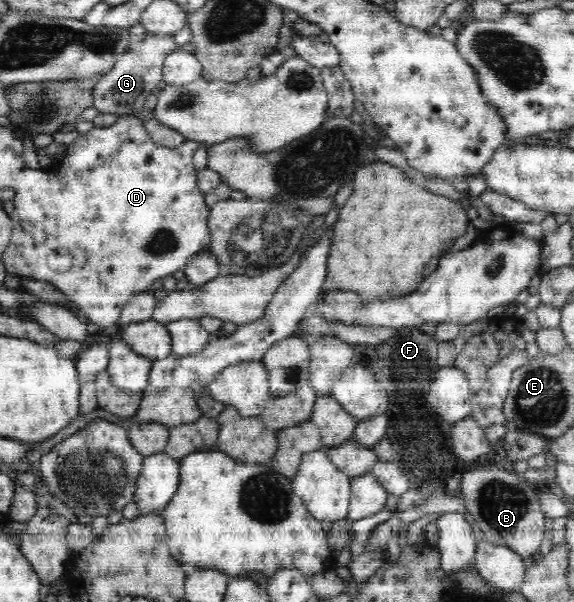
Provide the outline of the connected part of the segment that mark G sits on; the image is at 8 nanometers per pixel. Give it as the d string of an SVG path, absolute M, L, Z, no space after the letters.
M147 34L140 41L130 45L114 66L96 82L92 90L92 102L100 113L132 115L146 108L144 104L151 104L155 94L160 89L163 80L163 64L165 56L180 47L173 36Z

